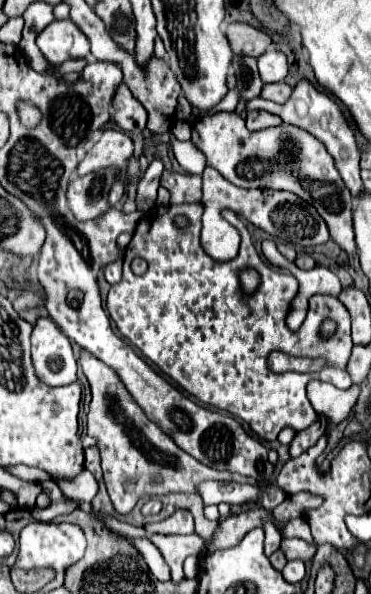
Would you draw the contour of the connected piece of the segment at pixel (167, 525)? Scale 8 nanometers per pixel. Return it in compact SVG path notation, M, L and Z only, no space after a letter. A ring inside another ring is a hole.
M177 509L171 517L159 521L159 523L147 524L147 527L144 527L149 531L149 534L181 534L193 533L195 531L195 525L193 525L193 515L191 511L187 509Z

